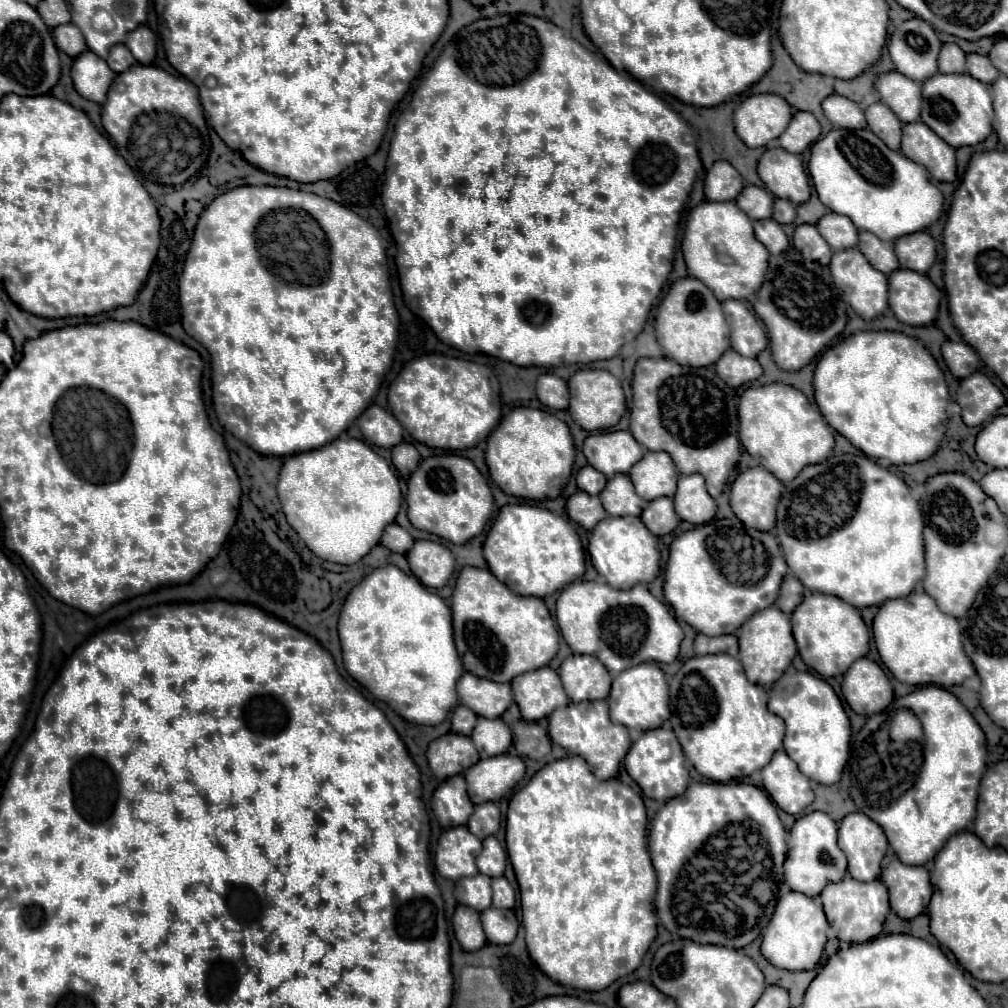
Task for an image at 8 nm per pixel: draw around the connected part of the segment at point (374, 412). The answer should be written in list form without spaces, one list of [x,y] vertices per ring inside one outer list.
[[[379,405],[367,407],[367,411],[357,419],[363,437],[383,449],[391,449],[403,441],[403,427],[401,423]]]

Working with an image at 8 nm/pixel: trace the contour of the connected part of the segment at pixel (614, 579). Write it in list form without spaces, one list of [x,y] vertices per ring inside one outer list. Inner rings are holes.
[[[607,517],[597,523],[589,537],[589,555],[599,575],[615,589],[631,589],[633,585],[649,585],[659,575],[657,537],[647,531],[639,517]]]

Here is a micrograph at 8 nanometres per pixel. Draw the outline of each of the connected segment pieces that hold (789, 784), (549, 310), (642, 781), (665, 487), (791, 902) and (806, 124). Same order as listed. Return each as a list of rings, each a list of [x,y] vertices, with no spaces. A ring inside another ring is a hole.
[[[779,749],[771,763],[761,769],[761,777],[765,791],[785,813],[801,813],[811,805],[811,781],[799,771],[797,763],[789,759],[783,749]]]
[[[501,15],[479,19],[445,47],[419,83],[409,107],[399,115],[391,139],[381,199],[387,199],[387,203],[383,203],[385,217],[395,219],[395,225],[389,225],[389,229],[397,243],[395,263],[403,299],[417,317],[431,323],[431,329],[445,345],[463,353],[485,353],[517,367],[559,367],[611,359],[625,343],[635,341],[643,331],[649,309],[673,269],[681,205],[693,189],[697,169],[701,169],[701,159],[691,125],[655,97],[653,91],[649,93],[637,79],[619,75],[601,52],[585,49],[561,27],[539,17]],[[431,87],[523,87],[523,91],[507,91],[503,99],[483,99],[483,95],[477,93],[435,93]],[[471,159],[475,159],[475,167],[483,167],[483,171],[471,171]]]
[[[657,727],[651,731],[645,731],[629,749],[625,755],[625,769],[631,775],[631,779],[643,789],[643,793],[649,799],[655,801],[667,801],[675,795],[683,795],[689,783],[689,771],[685,767],[685,755],[683,749],[673,733],[671,727]]]
[[[647,451],[645,457],[631,469],[629,477],[635,485],[637,495],[645,501],[675,495],[677,469],[665,451]]]
[[[789,891],[779,899],[769,925],[763,929],[761,953],[777,969],[785,969],[785,971],[815,969],[827,943],[827,929],[829,929],[829,923],[823,913],[821,901],[807,897],[803,893]]]
[[[797,111],[785,133],[779,137],[779,145],[791,153],[803,153],[819,139],[819,135],[821,135],[821,125],[813,117],[813,113]]]

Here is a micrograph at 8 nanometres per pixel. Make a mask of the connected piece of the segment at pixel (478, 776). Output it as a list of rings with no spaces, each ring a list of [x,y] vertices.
[[[497,755],[481,759],[465,773],[467,793],[475,805],[499,801],[525,777],[525,763],[521,757]]]

